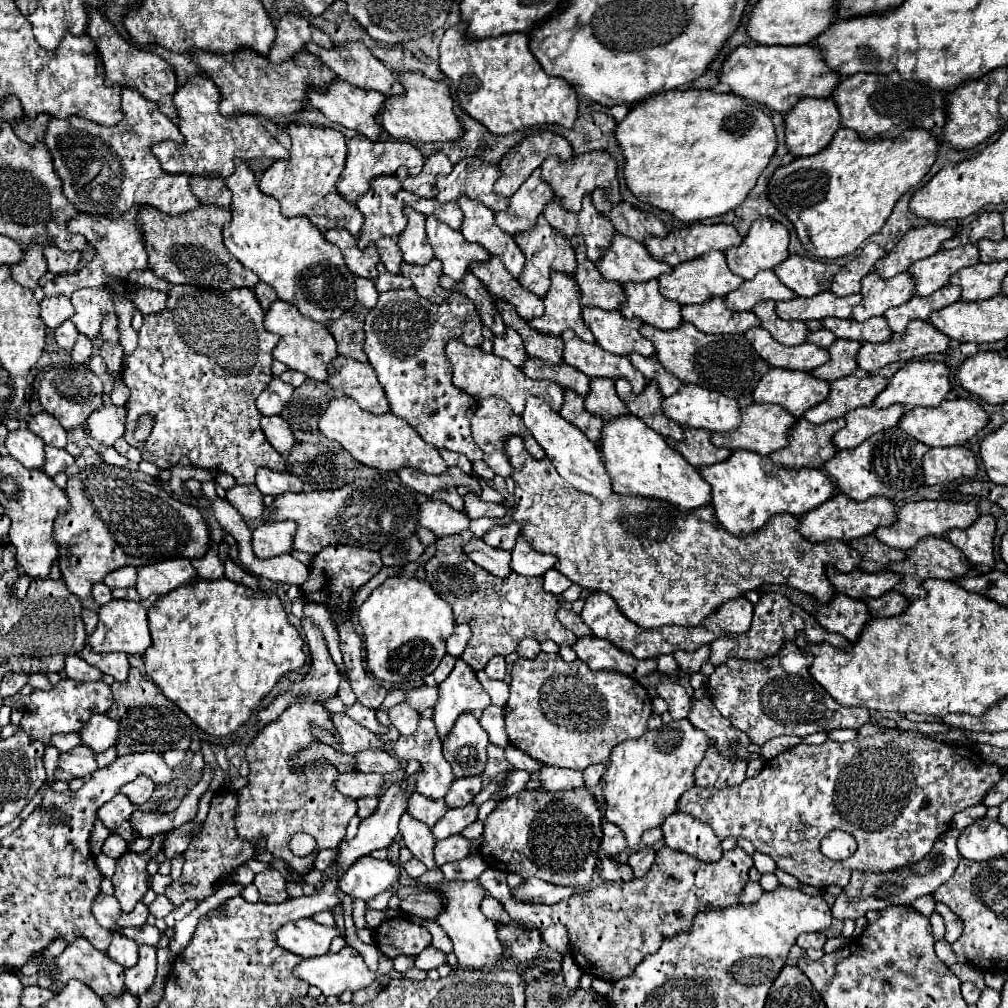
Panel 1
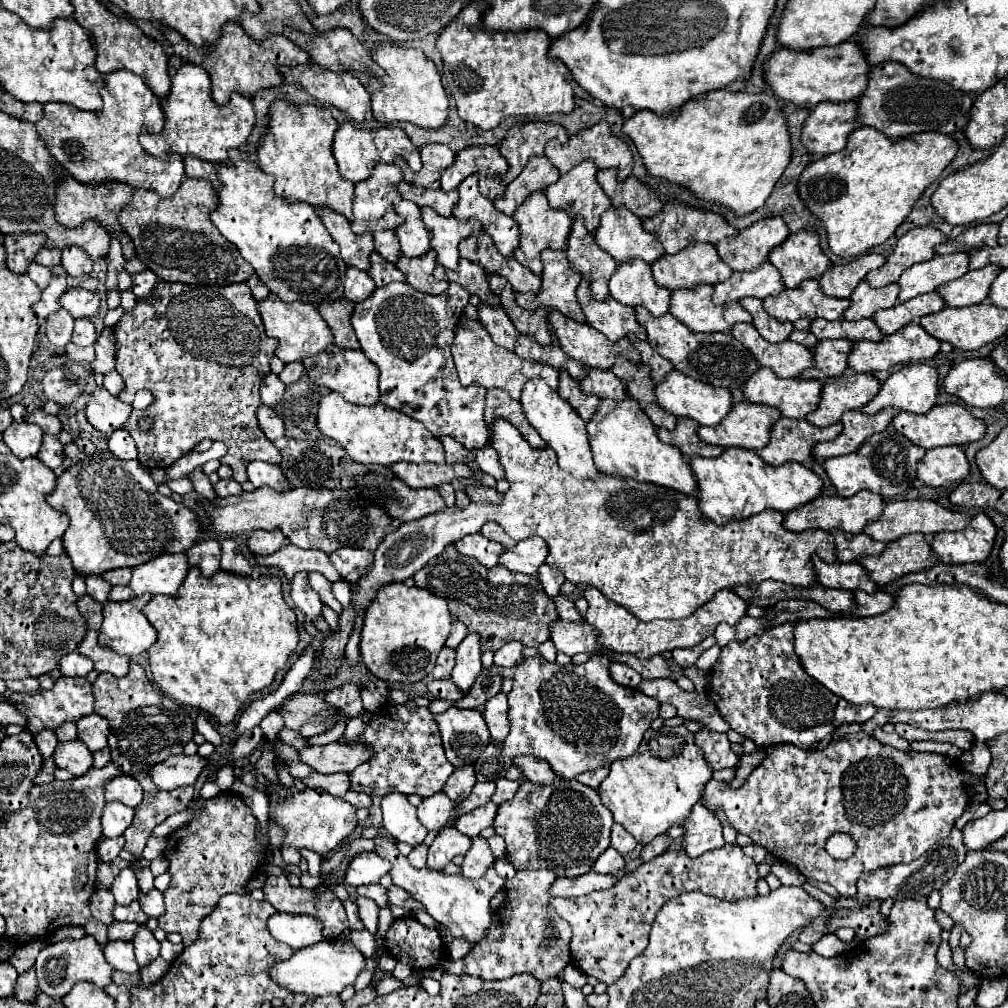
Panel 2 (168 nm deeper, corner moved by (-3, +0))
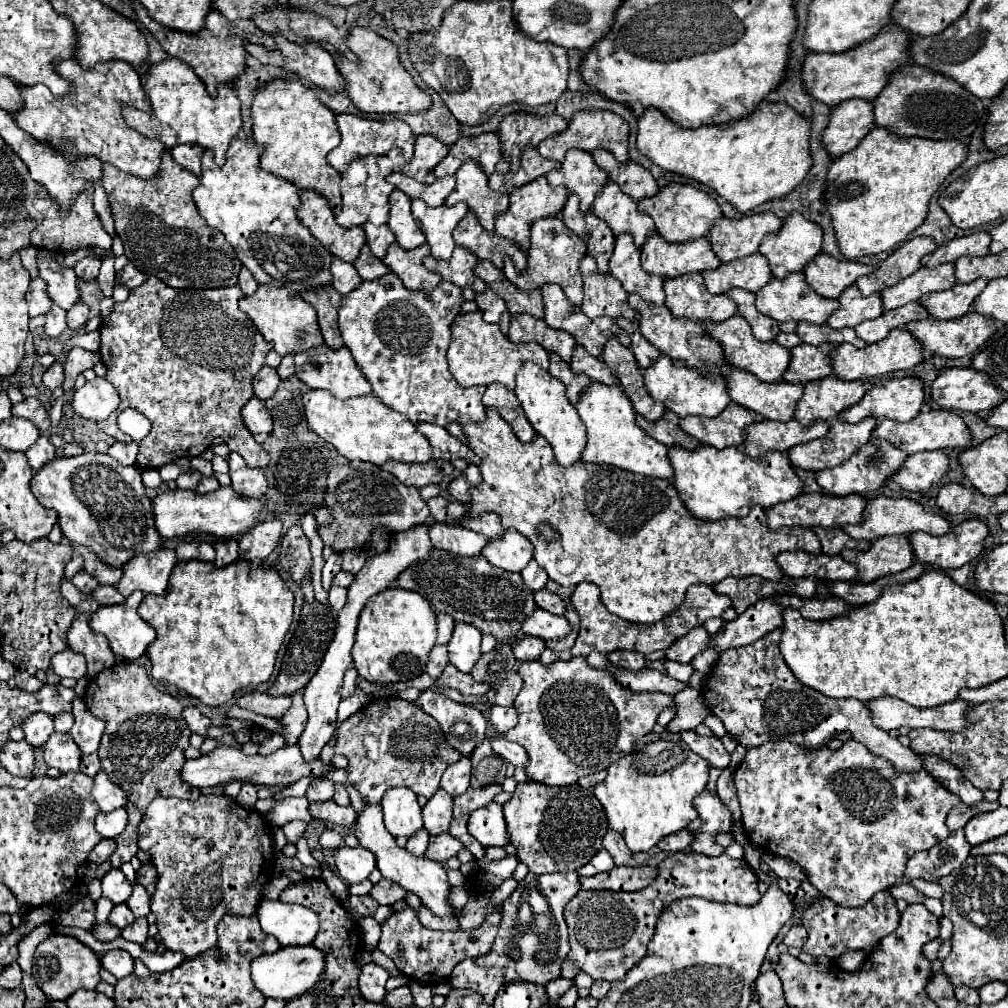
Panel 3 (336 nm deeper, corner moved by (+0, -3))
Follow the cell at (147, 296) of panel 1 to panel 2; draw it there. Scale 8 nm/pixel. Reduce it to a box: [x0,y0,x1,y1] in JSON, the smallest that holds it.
[132,270,160,300]

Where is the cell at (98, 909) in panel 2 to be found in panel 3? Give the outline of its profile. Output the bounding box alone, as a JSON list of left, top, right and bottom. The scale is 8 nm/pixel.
[59,897,95,929]

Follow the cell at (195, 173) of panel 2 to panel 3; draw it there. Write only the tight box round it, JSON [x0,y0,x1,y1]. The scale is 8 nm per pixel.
[171,143,203,177]

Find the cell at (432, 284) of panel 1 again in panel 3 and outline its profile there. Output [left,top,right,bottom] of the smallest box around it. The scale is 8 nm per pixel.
[383,243,441,291]

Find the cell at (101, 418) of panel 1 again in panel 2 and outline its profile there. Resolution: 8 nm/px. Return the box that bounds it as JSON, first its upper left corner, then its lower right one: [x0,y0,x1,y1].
[86,388,132,434]

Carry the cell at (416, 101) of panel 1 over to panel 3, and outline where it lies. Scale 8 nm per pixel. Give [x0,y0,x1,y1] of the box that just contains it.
[335,27,431,113]

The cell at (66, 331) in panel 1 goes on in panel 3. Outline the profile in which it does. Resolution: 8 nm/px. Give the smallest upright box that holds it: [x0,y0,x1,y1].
[45,305,67,337]

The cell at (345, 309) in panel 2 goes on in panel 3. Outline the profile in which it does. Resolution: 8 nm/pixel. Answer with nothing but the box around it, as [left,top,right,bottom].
[301,287,343,349]

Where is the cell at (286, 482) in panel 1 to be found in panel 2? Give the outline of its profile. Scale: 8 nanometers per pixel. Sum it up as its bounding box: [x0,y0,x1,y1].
[248,462,290,490]

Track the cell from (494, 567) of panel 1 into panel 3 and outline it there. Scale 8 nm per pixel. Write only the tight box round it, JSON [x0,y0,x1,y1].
[429,521,487,555]

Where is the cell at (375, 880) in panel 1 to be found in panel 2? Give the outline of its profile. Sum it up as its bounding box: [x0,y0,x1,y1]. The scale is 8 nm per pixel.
[346,852,390,888]

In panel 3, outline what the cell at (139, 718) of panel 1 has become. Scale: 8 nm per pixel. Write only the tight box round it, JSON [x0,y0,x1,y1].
[83,661,201,869]

